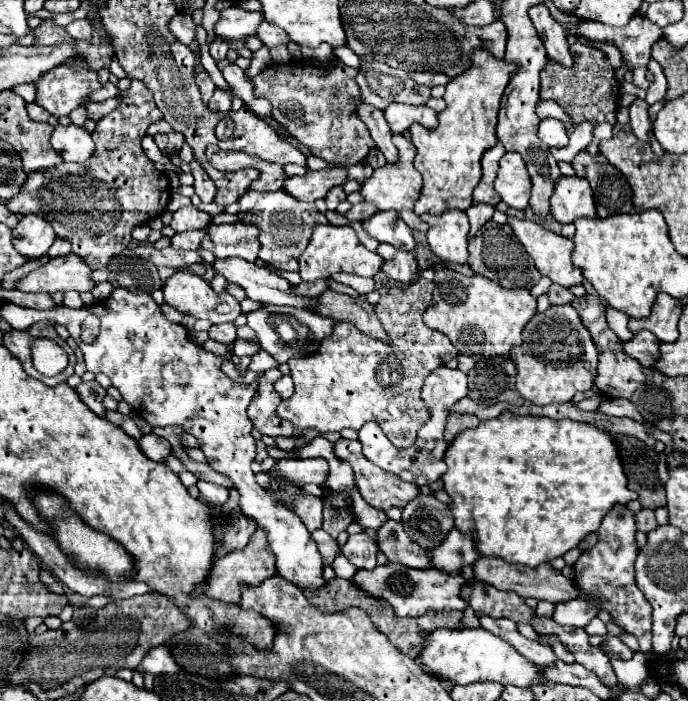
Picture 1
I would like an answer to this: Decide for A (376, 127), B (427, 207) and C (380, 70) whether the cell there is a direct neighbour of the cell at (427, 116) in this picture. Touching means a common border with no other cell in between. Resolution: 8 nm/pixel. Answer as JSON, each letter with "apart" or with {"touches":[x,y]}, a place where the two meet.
{"A":{"touches":[388,123]},"B":{"touches":[426,127]},"C":{"touches":[403,103]}}

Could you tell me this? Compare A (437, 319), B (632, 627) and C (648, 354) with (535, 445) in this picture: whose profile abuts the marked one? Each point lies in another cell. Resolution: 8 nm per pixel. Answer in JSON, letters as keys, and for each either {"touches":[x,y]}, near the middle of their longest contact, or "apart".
{"A":"apart","B":{"touches":[607,513]},"C":"apart"}

